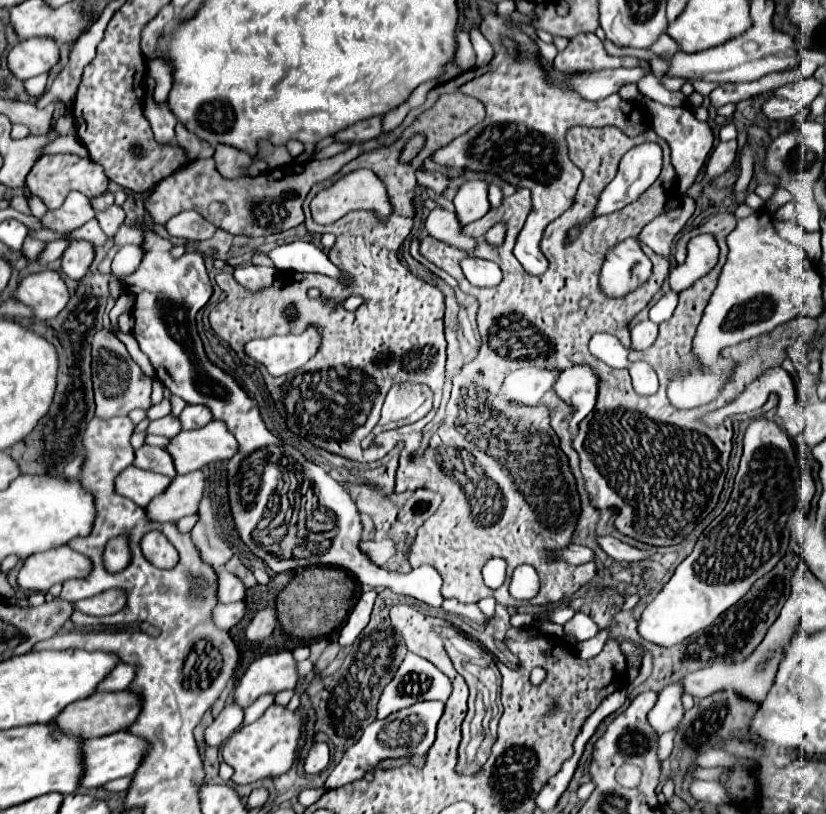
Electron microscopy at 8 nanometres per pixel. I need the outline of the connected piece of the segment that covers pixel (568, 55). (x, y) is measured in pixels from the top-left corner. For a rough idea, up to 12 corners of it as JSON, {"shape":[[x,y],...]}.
{"shape":[[583,33],[558,52],[554,66],[568,72],[644,68],[632,56],[610,56],[595,33]]}

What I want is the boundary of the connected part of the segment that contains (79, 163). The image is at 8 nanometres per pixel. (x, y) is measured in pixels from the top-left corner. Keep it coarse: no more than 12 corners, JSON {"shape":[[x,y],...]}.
{"shape":[[50,154],[26,184],[58,208],[74,190],[88,198],[108,188],[102,166],[76,154]]}

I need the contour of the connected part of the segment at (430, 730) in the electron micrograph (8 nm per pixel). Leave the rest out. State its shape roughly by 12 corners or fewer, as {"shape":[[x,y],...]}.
{"shape":[[418,702],[374,720],[330,772],[340,788],[382,758],[424,756],[444,714]]}

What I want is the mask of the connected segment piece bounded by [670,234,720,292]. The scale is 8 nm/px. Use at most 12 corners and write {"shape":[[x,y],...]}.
{"shape":[[710,234],[688,242],[688,258],[670,272],[670,288],[682,292],[718,264]]}

